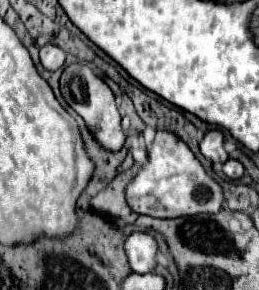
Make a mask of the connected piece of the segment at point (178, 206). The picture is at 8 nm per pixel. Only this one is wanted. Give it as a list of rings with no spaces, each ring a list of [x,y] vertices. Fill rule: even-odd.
[[[157,131],[147,163],[127,187],[127,203],[135,213],[175,219],[185,215],[217,213],[223,209],[223,189],[205,173],[191,149],[173,133]]]

